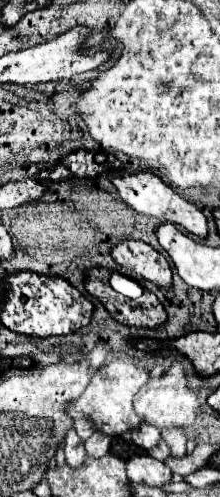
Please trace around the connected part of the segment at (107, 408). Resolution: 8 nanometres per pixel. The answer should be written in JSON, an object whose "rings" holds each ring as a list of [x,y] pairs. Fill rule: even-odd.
{"rings":[[[122,359],[112,361],[92,375],[92,381],[86,387],[86,391],[72,405],[86,417],[90,417],[98,431],[106,435],[122,435],[126,431],[136,429],[142,423],[142,417],[136,415],[132,407],[132,399],[138,393],[138,389],[146,383],[146,379],[150,379],[150,373],[144,367]]]}

